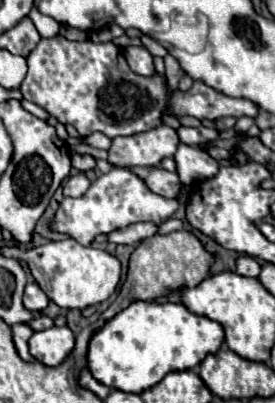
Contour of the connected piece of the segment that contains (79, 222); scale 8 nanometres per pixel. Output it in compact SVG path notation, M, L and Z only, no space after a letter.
M112 168L110 172L102 174L96 182L90 184L88 192L80 198L64 198L60 202L60 208L54 216L54 224L58 232L70 234L80 244L88 246L96 234L110 234L112 230L126 228L134 222L154 222L162 224L176 212L180 202L168 200L164 196L154 194L146 182L136 176L130 168Z

